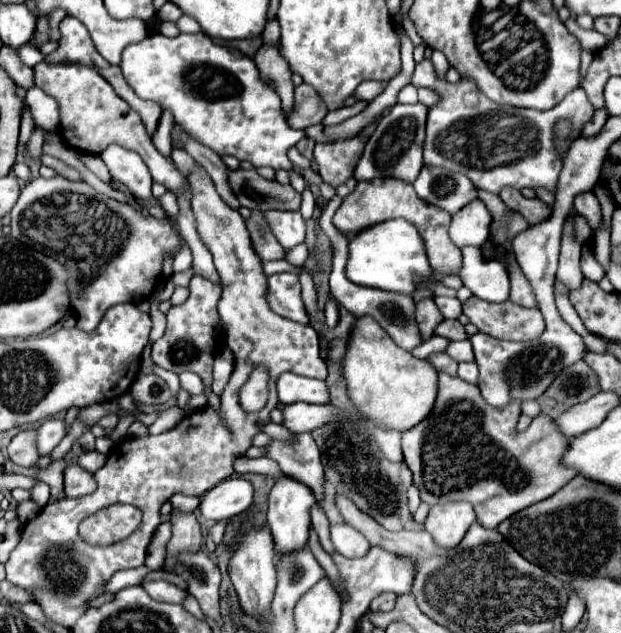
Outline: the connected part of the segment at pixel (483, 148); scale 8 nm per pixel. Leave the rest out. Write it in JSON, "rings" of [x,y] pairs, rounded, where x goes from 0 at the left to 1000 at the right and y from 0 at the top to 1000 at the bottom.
{"rings":[[[681,92],[662,120],[665,136],[688,136],[707,145],[710,161],[691,171],[688,183],[688,224],[681,240],[684,262],[713,262],[749,275],[765,297],[804,306],[810,297],[878,297],[884,303],[897,300],[897,284],[907,265],[907,250],[900,250],[894,224],[894,199],[903,190],[919,193],[926,218],[936,215],[939,199],[952,190],[955,171],[945,164],[939,139],[916,145],[894,171],[881,177],[855,171],[829,171],[816,164],[800,164],[787,158],[758,123],[742,123],[733,133],[704,130],[694,95]]]}

